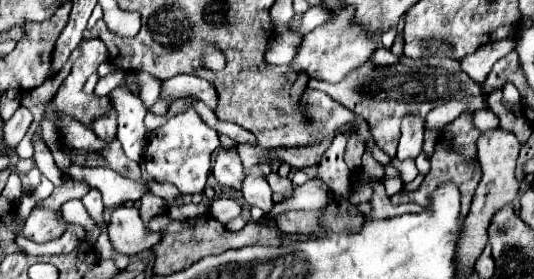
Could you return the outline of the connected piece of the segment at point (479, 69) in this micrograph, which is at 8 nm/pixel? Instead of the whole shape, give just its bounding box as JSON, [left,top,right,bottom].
[460,40,514,84]

